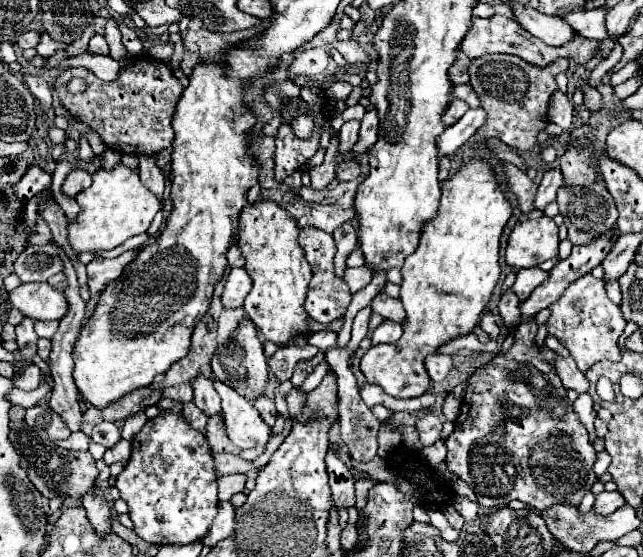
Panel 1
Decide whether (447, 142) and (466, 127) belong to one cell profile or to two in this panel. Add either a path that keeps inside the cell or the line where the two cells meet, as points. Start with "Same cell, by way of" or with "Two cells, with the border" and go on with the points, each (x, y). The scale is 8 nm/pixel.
Same cell, by way of (456, 131)

